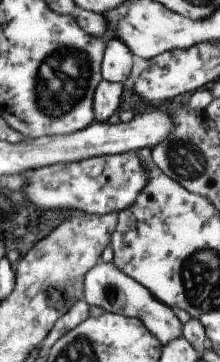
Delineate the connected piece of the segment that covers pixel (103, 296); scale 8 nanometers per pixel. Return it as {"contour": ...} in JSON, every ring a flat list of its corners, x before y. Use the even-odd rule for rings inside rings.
{"contour":[[99,261,91,269,88,269,88,272,85,272,83,301,90,307,103,308,106,313,116,313,123,317,134,317,140,320,162,346,182,337,183,324,178,321,171,308,154,298,147,288,140,286,138,282,120,272,120,269,111,262,102,263]]}

